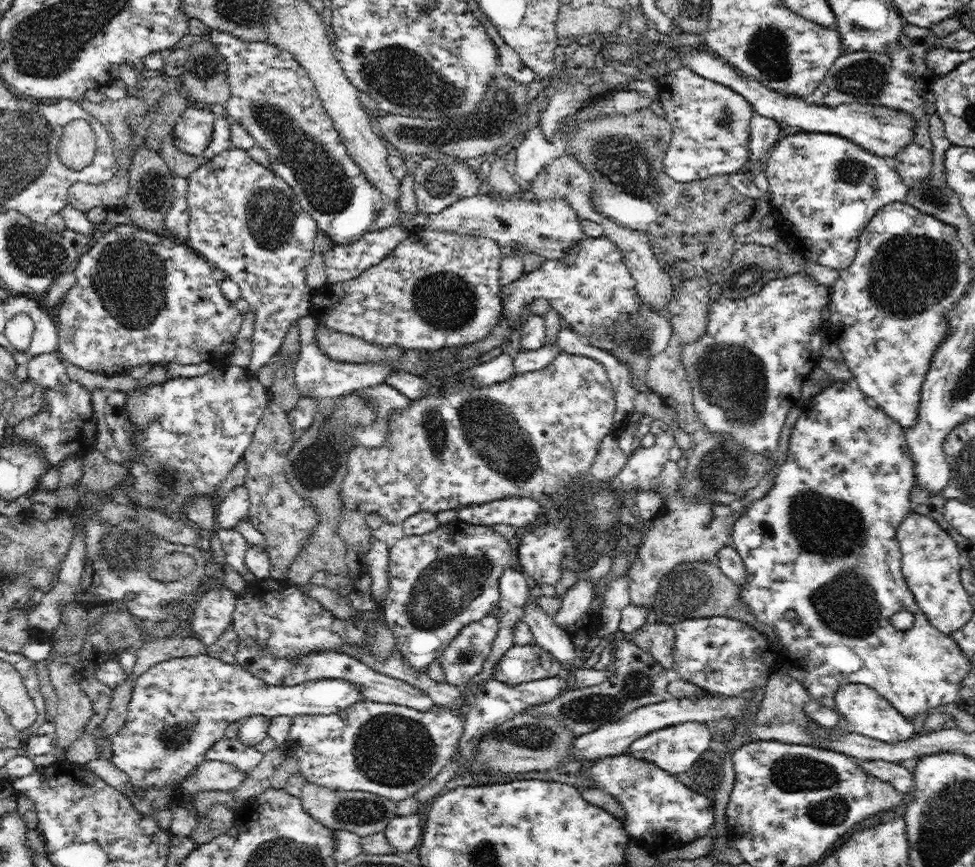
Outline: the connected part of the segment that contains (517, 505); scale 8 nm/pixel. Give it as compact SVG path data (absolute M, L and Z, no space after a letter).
M524 496L498 498L492 502L484 502L484 504L460 506L456 513L458 513L459 523L491 527L493 524L500 523L524 527L535 522L538 514L544 516L544 510L538 501Z

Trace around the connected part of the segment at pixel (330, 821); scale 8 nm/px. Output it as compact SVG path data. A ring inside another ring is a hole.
M306 782L299 798L304 811L330 830L343 830L366 837L383 832L388 822L396 815L397 804L372 792L331 790L324 786Z

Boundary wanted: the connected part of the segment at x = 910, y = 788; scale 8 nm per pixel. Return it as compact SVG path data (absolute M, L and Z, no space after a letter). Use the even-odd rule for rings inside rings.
M868 760L866 762L858 762L858 765L879 780L892 784L896 791L900 793L915 792L916 782L914 781L913 773L910 770L906 770L900 763Z

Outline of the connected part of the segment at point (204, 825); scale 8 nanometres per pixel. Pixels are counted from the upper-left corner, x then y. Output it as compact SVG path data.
M214 804L209 813L202 818L189 838L196 846L211 842L214 838L225 834L233 825L235 814L224 804Z

